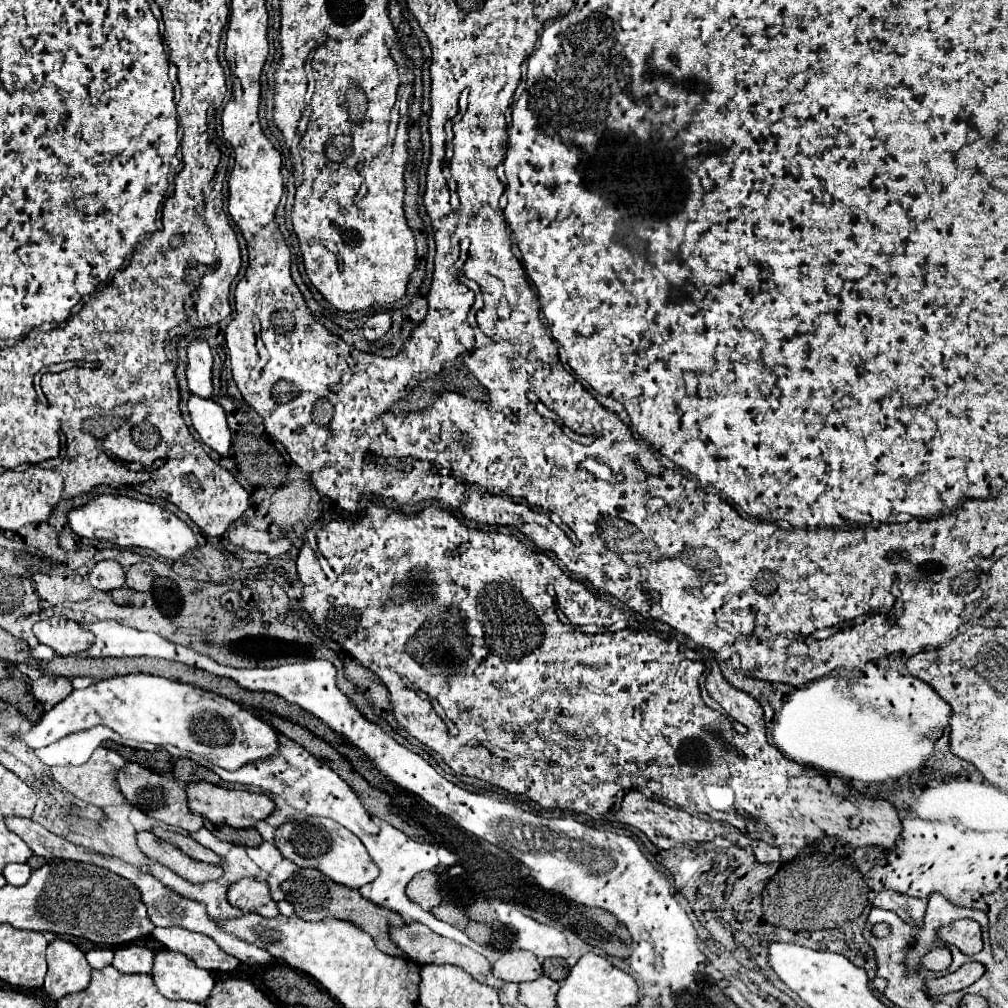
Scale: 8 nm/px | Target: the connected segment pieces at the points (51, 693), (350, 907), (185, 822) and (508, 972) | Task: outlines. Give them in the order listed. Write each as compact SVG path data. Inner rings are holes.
M43 675L39 681L35 681L31 685L31 691L35 695L35 699L39 703L49 703L49 705L57 705L59 701L63 701L71 691L73 685L69 679L65 677L53 677L53 675Z
M299 869L295 875L291 875L287 881L281 883L281 889L285 893L285 899L289 899L293 903L297 917L301 917L305 921L321 921L325 917L335 917L335 919L351 921L359 929L363 929L367 935L371 935L375 945L383 953L405 957L405 953L401 953L397 947L393 947L393 943L389 939L389 927L403 925L403 919L397 913L393 913L389 909L383 909L383 907L363 899L359 895L359 891L343 887L343 885L337 885L337 883L333 883L331 879L327 879L323 873L319 873L315 869Z
M125 763L119 769L117 783L119 783L119 789L121 789L123 797L133 807L141 809L145 815L149 815L149 817L153 817L153 819L157 819L157 821L161 821L165 825L185 829L189 833L199 831L203 827L203 817L189 813L189 809L187 809L187 793L175 779L163 777L163 775L159 775L159 773L151 771L151 769L145 769L145 767L137 765L137 763Z
M507 951L503 953L501 959L493 963L491 973L497 979L503 981L513 981L513 983L523 983L523 981L535 981L541 977L541 965L535 955L529 951Z

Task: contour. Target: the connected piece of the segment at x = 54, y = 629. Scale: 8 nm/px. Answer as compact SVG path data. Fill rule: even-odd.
M49 617L45 621L39 621L35 623L33 633L57 655L77 655L81 651L87 651L93 643L89 629L65 617Z

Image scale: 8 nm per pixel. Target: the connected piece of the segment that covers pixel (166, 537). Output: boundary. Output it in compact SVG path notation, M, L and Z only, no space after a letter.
M109 493L93 495L93 499L89 499L85 505L75 507L67 513L67 523L79 537L87 539L97 537L111 541L119 547L145 547L165 559L179 559L187 551L197 547L193 531L175 513L171 513L161 505L139 501L125 495L109 495Z

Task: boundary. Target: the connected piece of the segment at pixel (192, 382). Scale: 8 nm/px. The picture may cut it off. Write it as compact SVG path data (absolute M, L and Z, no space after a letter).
M201 337L193 339L187 347L187 369L185 369L191 393L199 397L211 397L213 393L211 367L213 367L213 357L207 341Z

